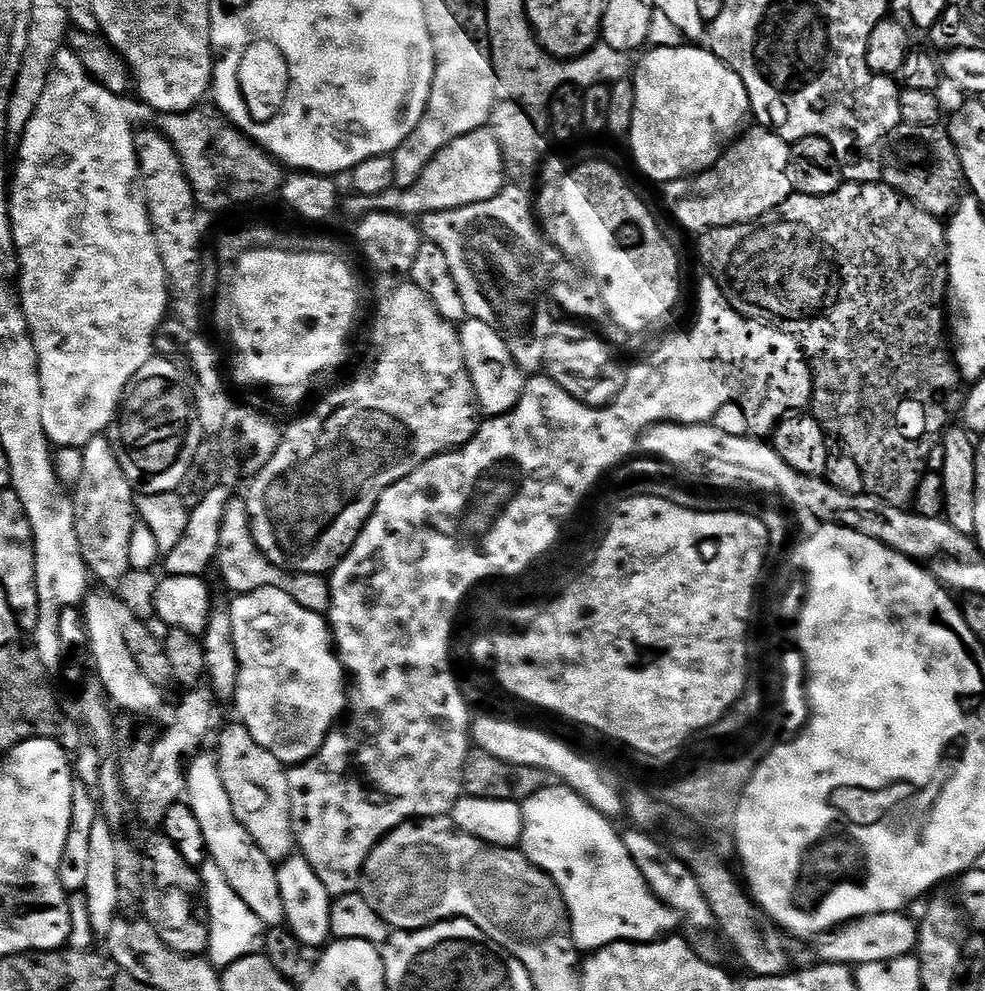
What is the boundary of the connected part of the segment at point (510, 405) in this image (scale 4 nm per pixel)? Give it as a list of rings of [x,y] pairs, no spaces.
[[[471,318],[459,325],[459,330],[462,354],[466,354],[466,370],[470,370],[470,382],[474,382],[476,404],[481,413],[491,418],[514,410],[524,393],[526,374],[518,366],[514,354],[510,354],[503,335],[494,330],[494,326]]]

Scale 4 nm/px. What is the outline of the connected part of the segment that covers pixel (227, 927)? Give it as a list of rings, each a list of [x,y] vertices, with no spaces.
[[[210,858],[199,865],[200,882],[202,885],[202,899],[208,909],[208,950],[207,959],[217,969],[223,970],[238,962],[239,959],[259,953],[264,946],[266,931],[258,914],[234,894],[234,886],[226,882],[226,874]]]

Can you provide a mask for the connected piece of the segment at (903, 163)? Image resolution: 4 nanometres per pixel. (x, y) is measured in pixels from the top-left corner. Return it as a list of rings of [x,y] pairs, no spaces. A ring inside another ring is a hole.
[[[901,123],[887,145],[882,180],[907,200],[913,200],[922,210],[941,218],[951,217],[966,192],[956,142],[944,126],[910,126]]]

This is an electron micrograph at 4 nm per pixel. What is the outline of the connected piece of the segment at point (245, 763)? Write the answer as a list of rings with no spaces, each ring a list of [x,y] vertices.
[[[233,722],[232,725],[221,727],[218,732],[220,736],[220,752],[215,753],[216,764],[222,774],[222,786],[226,786],[226,794],[230,794],[230,806],[234,806],[234,814],[242,826],[254,838],[258,850],[266,854],[273,862],[283,862],[293,855],[297,847],[296,835],[292,829],[292,811],[290,810],[290,782],[288,781],[288,768],[270,750],[258,746],[254,738],[250,738],[250,730],[246,730],[243,724]]]

